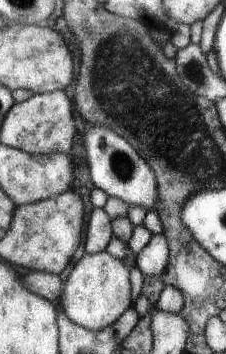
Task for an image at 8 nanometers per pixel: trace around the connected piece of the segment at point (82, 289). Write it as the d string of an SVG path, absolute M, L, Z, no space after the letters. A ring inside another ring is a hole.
M106 250L85 253L63 282L59 302L61 311L64 311L74 323L90 331L106 329L133 307L128 264L124 260L116 259Z

